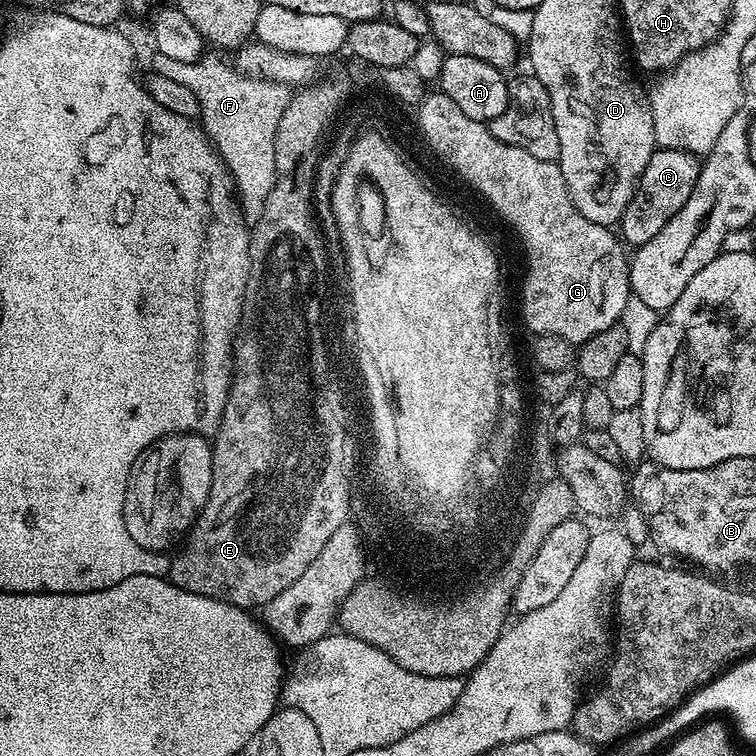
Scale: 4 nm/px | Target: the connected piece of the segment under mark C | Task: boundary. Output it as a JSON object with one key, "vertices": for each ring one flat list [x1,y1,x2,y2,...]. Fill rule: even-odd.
{"vertices":[[657,147,650,162,646,162,640,184,618,225,619,235,625,245,639,246,650,242,650,238,654,238,654,234,658,234,658,230,662,230,662,226,666,226,666,222,670,222,670,218,674,218,674,214,678,214,678,210,686,206,686,198,690,198,698,182,700,165,701,161,691,152]]}

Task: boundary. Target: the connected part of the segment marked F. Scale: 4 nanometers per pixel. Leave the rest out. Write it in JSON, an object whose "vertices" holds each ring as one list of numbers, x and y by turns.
{"vertices":[[160,52,153,57,151,71,155,75,182,82,182,86,194,90,200,103,202,127,228,170,244,219,249,225,256,224,258,218,262,218,270,190,276,185,274,134,278,130,278,118,282,118,282,110,286,110,290,99,289,86,248,76,231,63,223,64,220,60,203,58,196,62,178,62]]}

